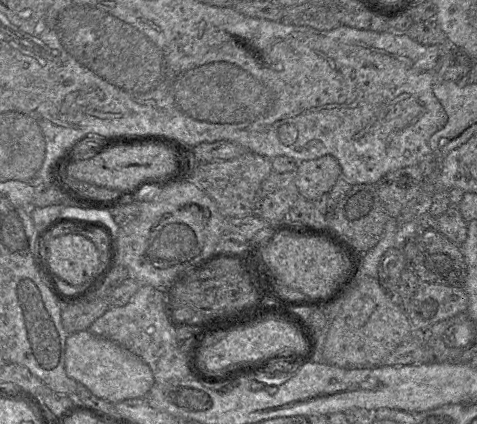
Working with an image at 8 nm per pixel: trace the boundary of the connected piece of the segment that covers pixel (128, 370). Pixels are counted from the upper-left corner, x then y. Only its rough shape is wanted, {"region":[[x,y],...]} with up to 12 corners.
{"region":[[89,330],[69,333],[65,371],[113,404],[155,383],[140,357]]}

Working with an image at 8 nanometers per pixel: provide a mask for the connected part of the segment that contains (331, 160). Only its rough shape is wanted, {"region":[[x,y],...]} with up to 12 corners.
{"region":[[331,155],[298,163],[300,197],[314,201],[342,177]]}

